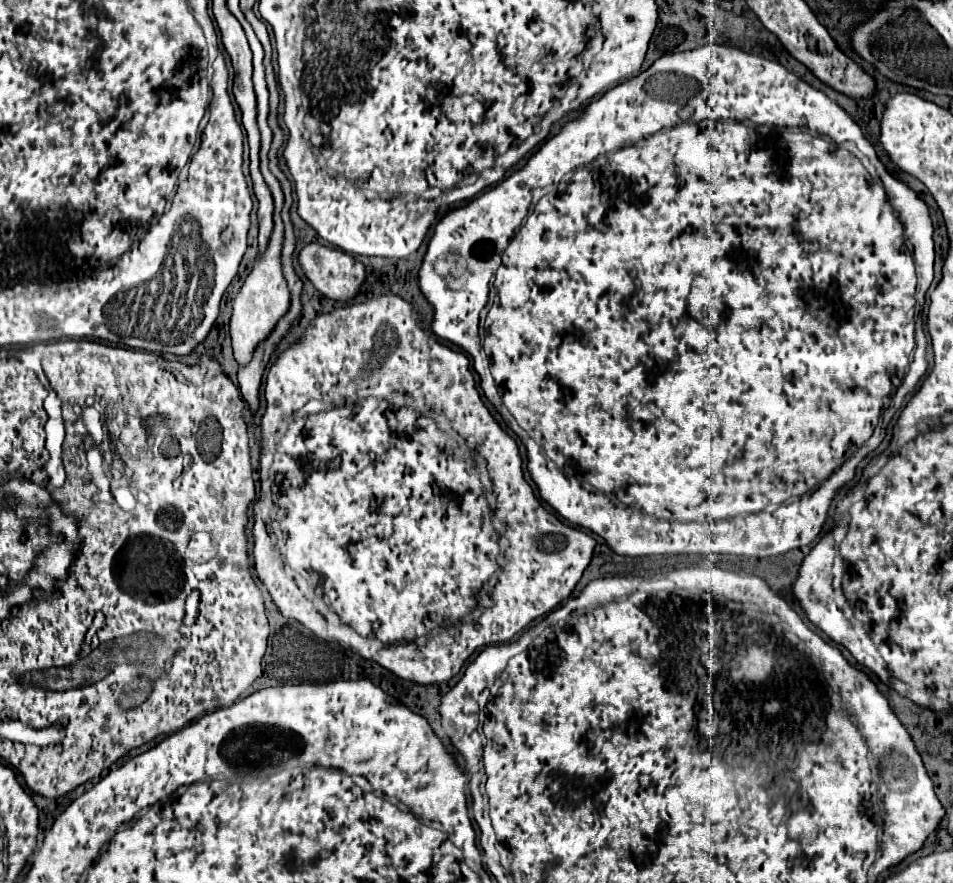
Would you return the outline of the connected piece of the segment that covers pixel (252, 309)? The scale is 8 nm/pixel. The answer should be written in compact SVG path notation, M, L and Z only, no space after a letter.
M277 228L271 236L269 248L263 256L255 260L253 270L249 272L245 284L241 286L235 302L233 302L233 316L231 316L231 340L233 340L233 350L235 350L235 360L239 366L249 364L253 356L253 348L273 332L277 322L285 316L291 304L291 292L287 288L287 280L283 276L281 268L281 244L283 244L283 230Z

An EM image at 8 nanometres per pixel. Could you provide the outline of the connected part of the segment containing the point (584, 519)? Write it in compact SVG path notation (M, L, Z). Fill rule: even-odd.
M705 44L689 52L665 54L655 60L649 70L607 90L599 100L593 100L579 118L565 122L559 134L549 138L521 170L513 172L489 192L469 200L465 206L449 210L435 224L433 236L427 244L423 266L419 270L419 288L427 302L433 306L431 332L437 338L463 348L473 358L473 368L481 378L485 396L491 404L495 404L505 424L521 438L525 448L537 448L539 444L545 450L543 452L539 448L539 454L527 454L527 470L531 474L531 480L537 484L539 496L559 516L563 516L571 524L599 534L619 556L635 558L667 554L737 554L765 558L785 554L793 548L809 546L819 536L835 492L845 482L854 479L859 463L881 444L879 440L884 437L893 414L901 408L907 394L915 392L917 384L925 376L928 368L925 358L927 339L925 326L915 325L915 300L917 306L923 306L926 292L933 282L933 233L934 227L927 204L879 162L873 146L869 144L869 140L865 140L861 128L849 118L843 108L839 108L823 92L811 88L807 82L799 80L777 62L747 54L739 48ZM685 108L691 110L691 122L681 120L681 112ZM533 188L547 188L547 194L539 198L533 212L529 214ZM903 228L913 246L913 258L911 254L903 252ZM447 252L459 254L467 262L467 270L463 276L439 276L435 272L435 260ZM493 276L495 302L485 318L483 340L483 348L491 364L489 372L489 364L481 356L479 312L489 300L489 282ZM881 414L884 431L881 438L877 438L877 443L873 443L871 438L875 436ZM555 464L559 468L573 464L581 479L573 478L571 484L563 470L559 470Z

